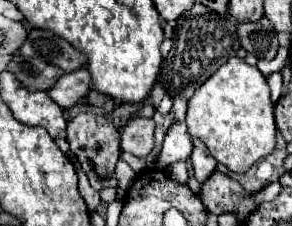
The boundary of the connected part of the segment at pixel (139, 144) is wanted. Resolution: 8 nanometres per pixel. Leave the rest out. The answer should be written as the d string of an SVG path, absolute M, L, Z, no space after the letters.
M132 118L122 130L122 152L146 158L154 148L154 120Z

